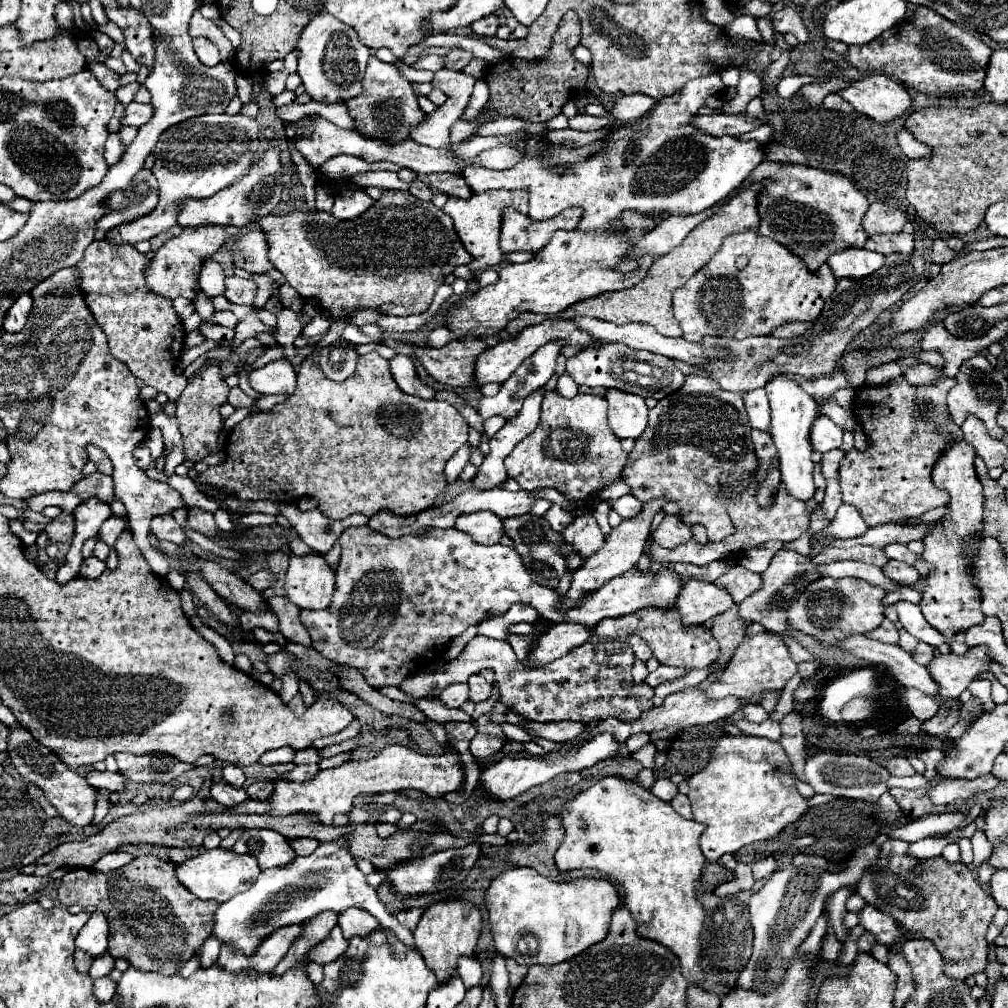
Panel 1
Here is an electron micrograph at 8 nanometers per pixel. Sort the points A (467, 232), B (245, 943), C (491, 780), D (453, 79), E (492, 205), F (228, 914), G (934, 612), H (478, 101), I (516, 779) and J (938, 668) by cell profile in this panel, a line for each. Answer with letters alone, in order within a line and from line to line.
A E
B F
C I
D
G
H
J

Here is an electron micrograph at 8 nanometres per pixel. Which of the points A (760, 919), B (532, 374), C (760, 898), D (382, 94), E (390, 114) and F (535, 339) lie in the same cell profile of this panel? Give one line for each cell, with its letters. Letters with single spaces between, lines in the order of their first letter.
A C
B
D E
F

